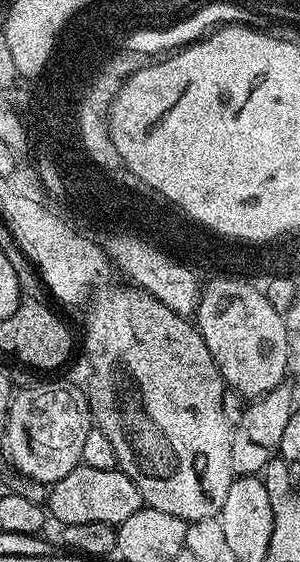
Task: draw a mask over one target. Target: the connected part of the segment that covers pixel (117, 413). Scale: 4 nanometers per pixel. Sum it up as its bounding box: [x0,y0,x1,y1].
[86,284,236,524]

